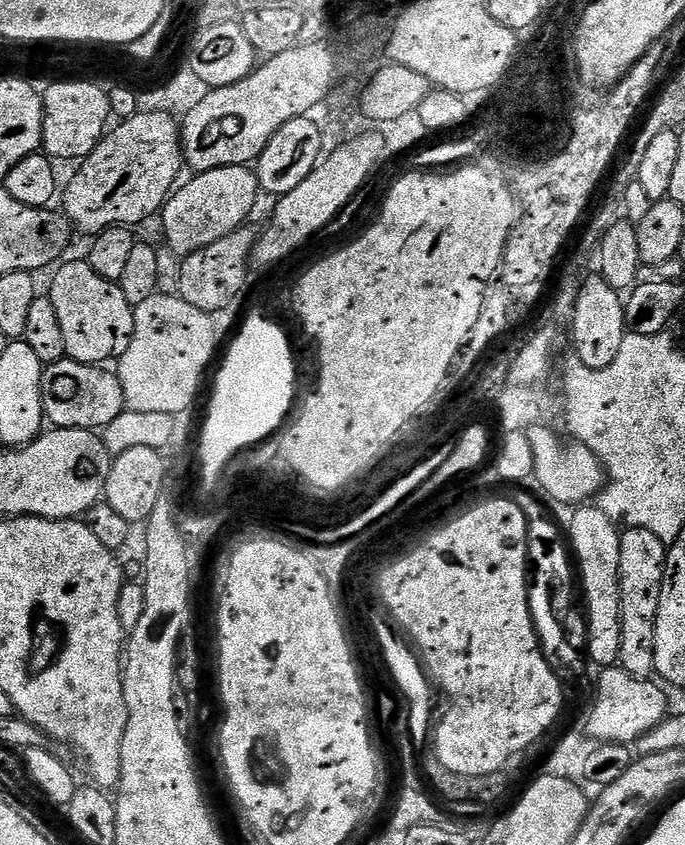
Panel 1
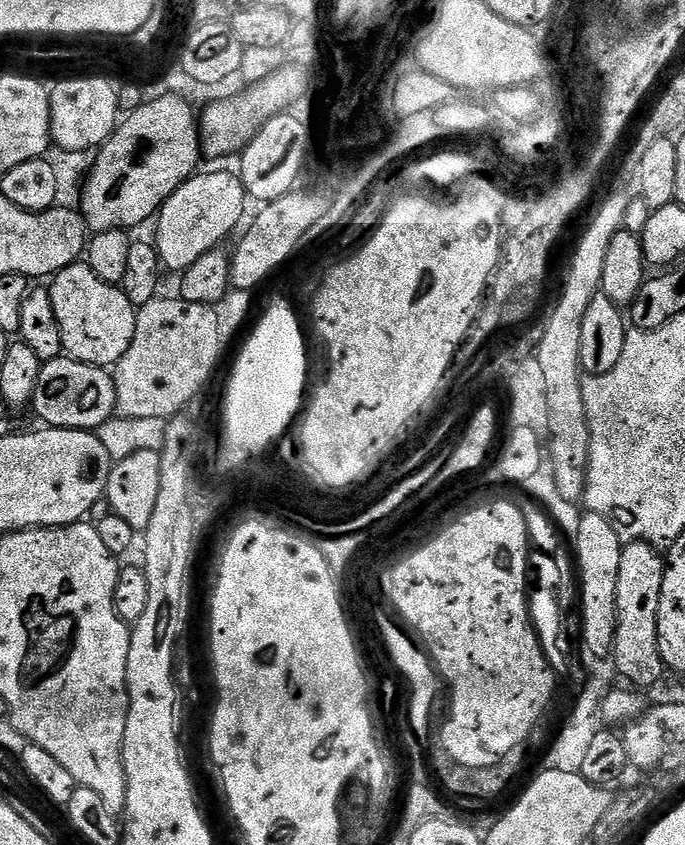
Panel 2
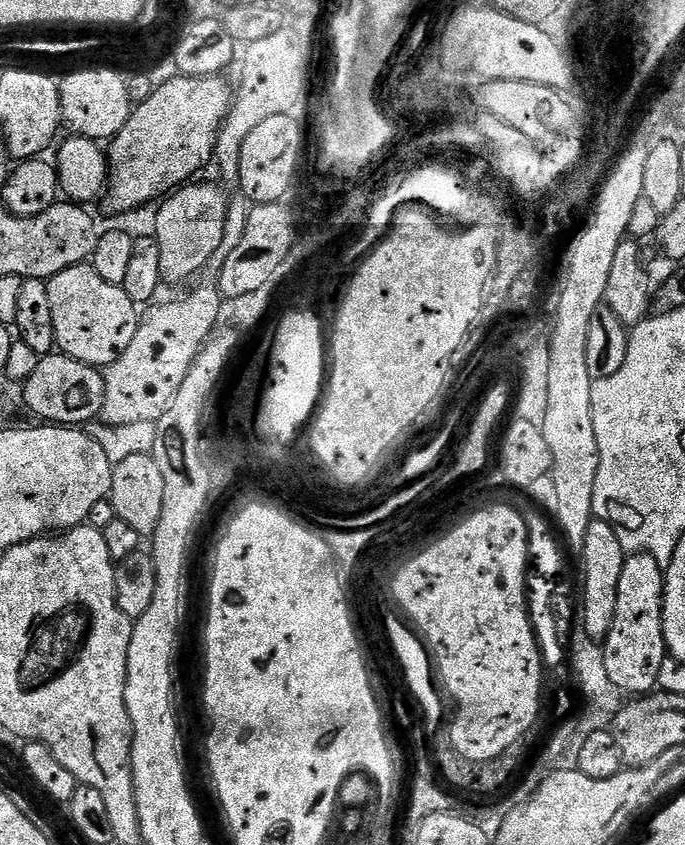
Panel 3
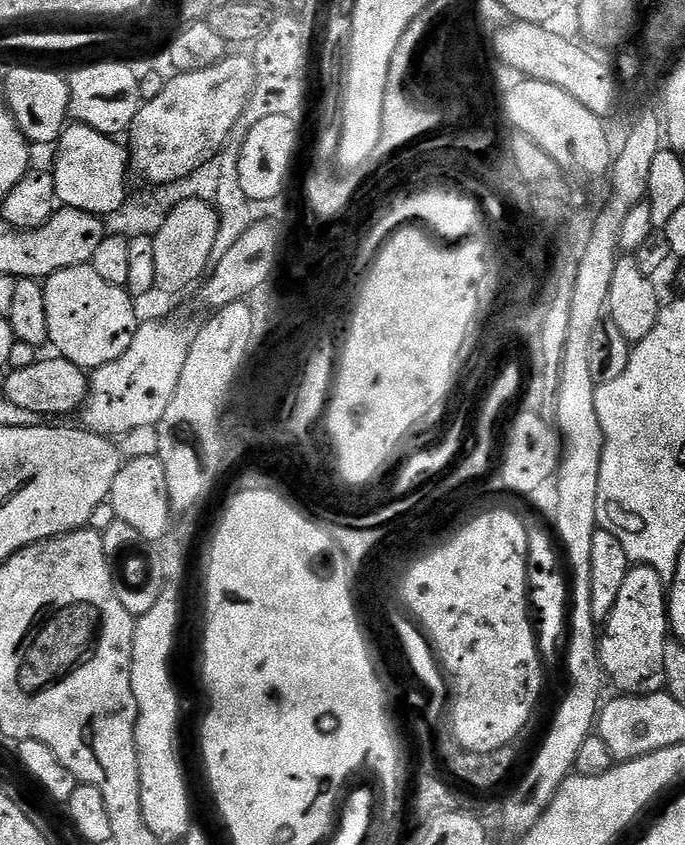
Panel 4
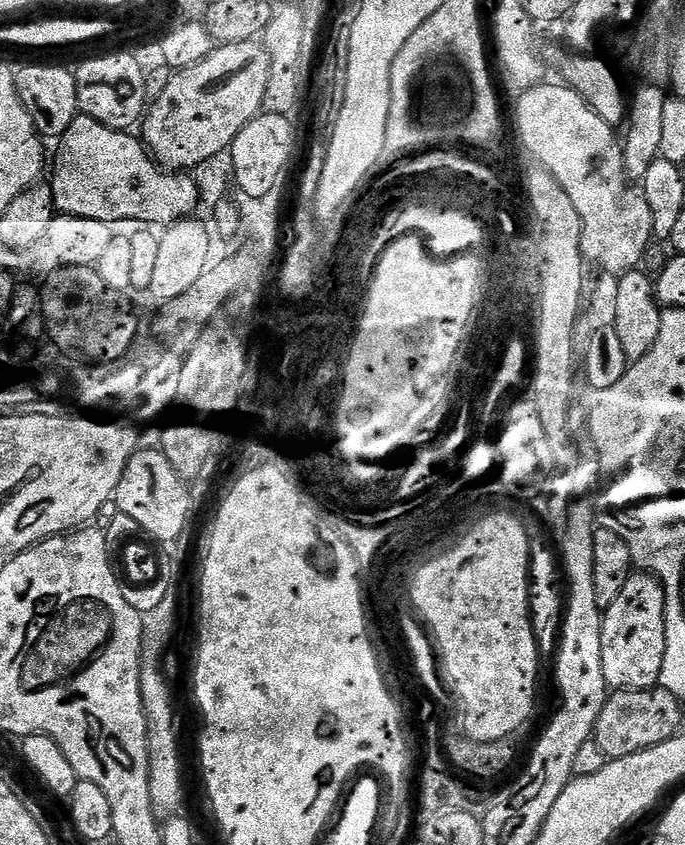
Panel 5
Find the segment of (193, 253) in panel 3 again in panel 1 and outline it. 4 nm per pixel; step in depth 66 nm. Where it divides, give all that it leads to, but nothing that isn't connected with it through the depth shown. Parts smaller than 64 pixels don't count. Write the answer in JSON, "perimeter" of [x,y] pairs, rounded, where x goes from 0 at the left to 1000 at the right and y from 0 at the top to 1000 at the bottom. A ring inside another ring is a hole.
{"perimeter":[[[355,194],[288,204],[279,211],[282,213],[270,212],[253,226],[236,247],[244,292],[263,305],[295,297],[301,291],[318,286],[318,282],[330,282],[330,277],[352,269],[374,241],[374,232],[381,231],[372,202]]]}

